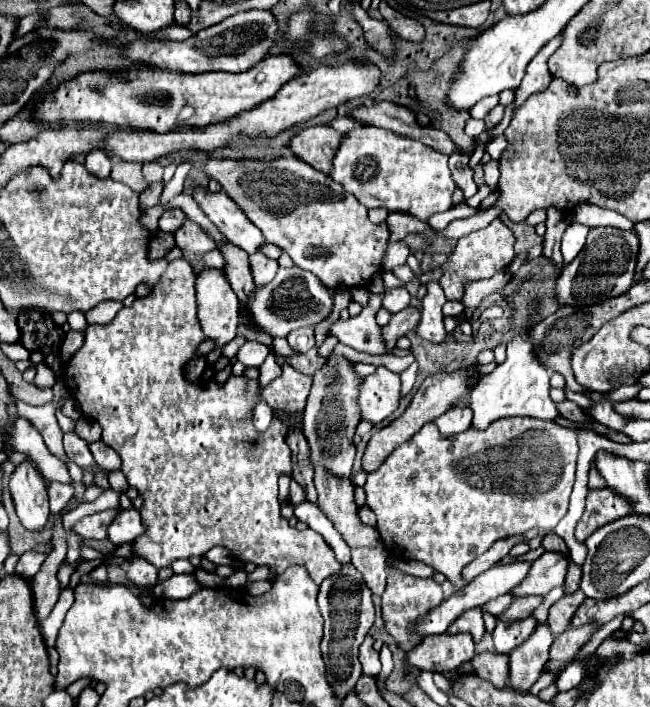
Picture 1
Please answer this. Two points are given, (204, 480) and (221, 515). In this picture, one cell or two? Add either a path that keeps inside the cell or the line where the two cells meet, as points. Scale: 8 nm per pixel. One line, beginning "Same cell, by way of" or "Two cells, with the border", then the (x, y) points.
Same cell, by way of (222, 510)

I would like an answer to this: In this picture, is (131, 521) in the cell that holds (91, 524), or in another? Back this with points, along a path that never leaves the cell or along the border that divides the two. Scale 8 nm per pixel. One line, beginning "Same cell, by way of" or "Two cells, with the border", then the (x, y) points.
Two cells, with the border (107, 539), (108, 527), (112, 524), (113, 518), (116, 518), (117, 514), (120, 513), (121, 510)

